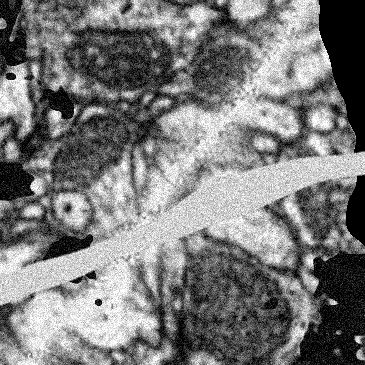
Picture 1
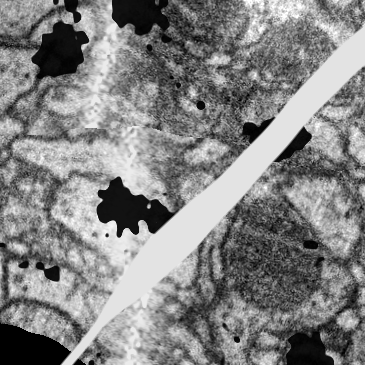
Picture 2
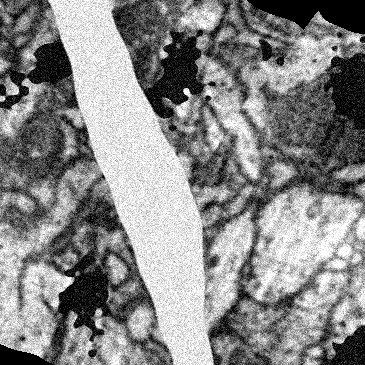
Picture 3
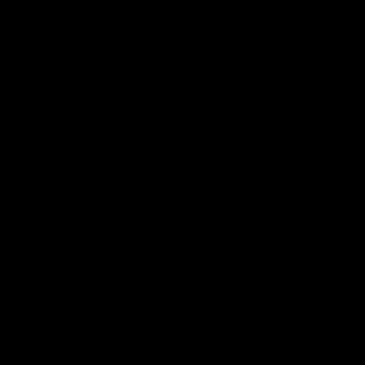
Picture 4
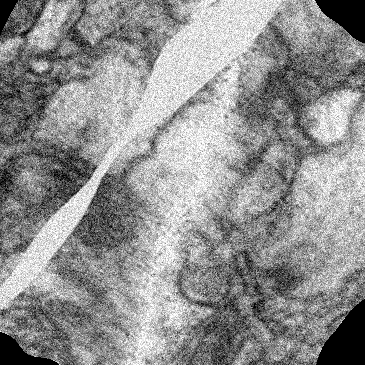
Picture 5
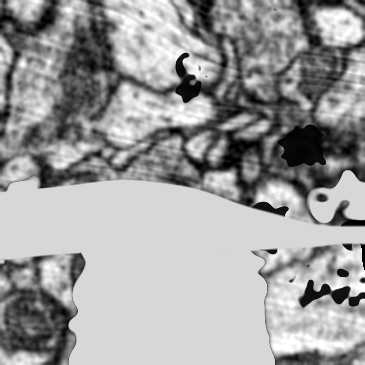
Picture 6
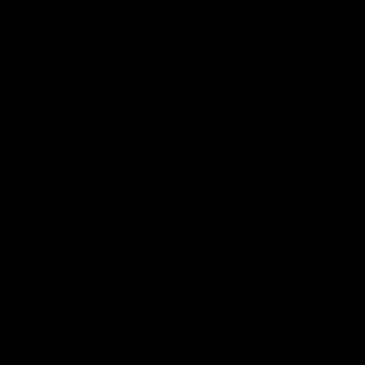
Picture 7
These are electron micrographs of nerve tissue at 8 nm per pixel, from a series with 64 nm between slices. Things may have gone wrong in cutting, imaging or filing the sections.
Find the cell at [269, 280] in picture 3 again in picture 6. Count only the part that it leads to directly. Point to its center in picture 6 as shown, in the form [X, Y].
[150, 40]

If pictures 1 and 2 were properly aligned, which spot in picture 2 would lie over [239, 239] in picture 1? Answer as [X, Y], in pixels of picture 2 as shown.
[299, 205]

